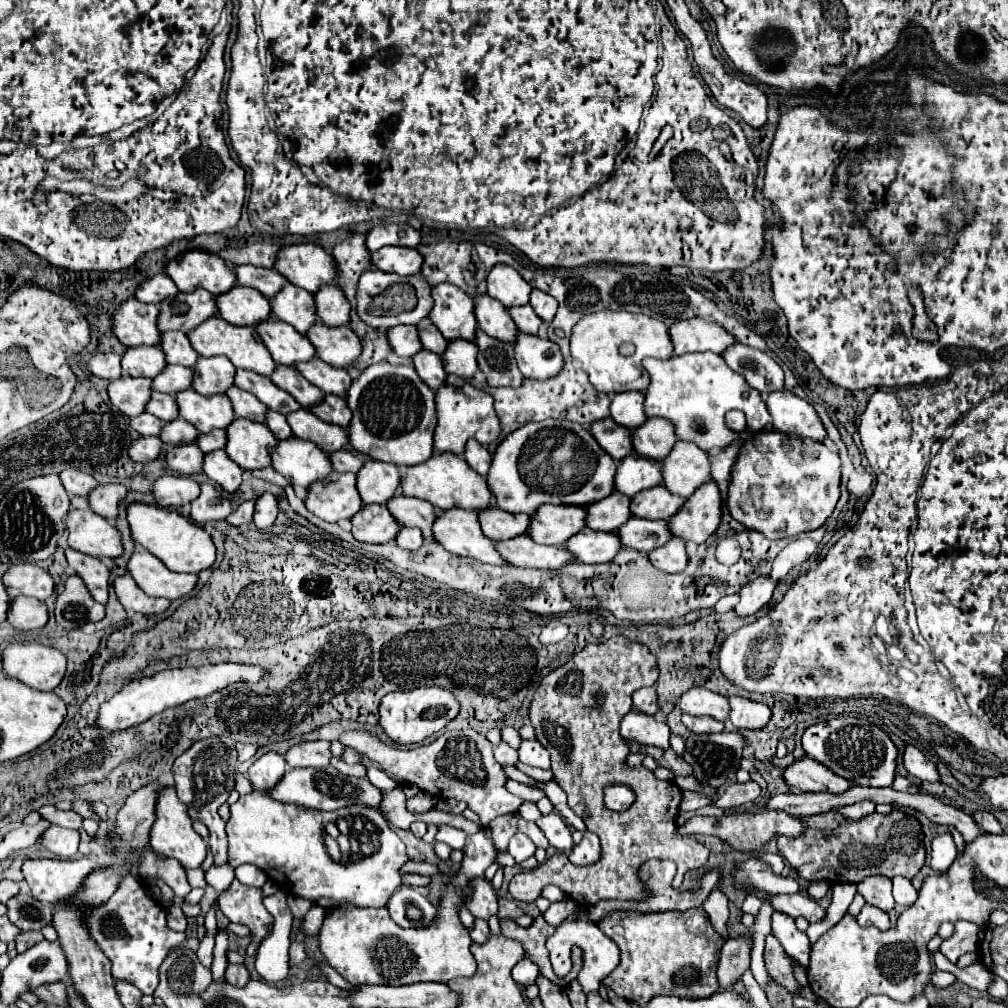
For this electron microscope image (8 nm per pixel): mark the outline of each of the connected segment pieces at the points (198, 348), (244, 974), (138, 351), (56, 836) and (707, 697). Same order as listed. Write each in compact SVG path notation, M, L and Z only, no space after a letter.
M213 316L211 320L205 320L199 328L187 332L187 338L199 356L227 356L235 368L253 370L261 376L269 376L275 368L275 362L261 342L259 334L255 332L255 326L233 326L221 316Z
M229 964L225 970L225 980L235 986L245 986L249 982L249 972L243 964Z
M135 346L127 348L123 354L121 366L123 374L127 376L143 376L143 378L155 378L165 368L165 356L159 346Z
M49 826L41 836L41 844L49 852L53 852L57 858L69 860L69 858L77 856L79 832L69 830L69 828L61 828L61 826Z
M691 688L687 690L681 700L679 706L683 712L693 714L693 716L713 716L715 720L727 720L729 718L729 700L717 692L711 692L707 688Z

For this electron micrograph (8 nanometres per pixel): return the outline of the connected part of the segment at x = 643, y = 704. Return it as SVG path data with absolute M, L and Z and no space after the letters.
M641 688L633 694L633 706L639 712L647 712L647 714L657 714L659 706L657 706L657 692L655 688Z

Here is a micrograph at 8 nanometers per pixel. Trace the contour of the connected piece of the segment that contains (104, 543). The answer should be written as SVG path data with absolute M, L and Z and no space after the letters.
M71 510L67 516L69 546L95 558L119 558L123 554L121 534L93 510Z

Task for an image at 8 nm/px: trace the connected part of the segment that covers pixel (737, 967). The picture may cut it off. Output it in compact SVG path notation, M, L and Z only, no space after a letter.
M751 934L729 938L721 948L721 960L717 968L717 978L723 988L731 988L751 962Z

